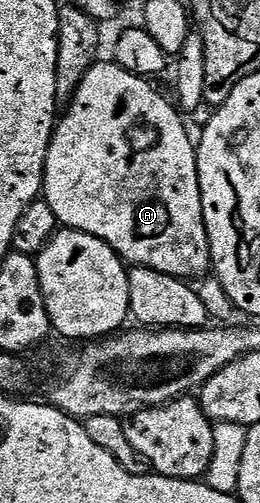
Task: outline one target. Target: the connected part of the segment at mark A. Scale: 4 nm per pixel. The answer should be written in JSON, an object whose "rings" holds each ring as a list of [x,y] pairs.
{"rings":[[[97,63],[90,71],[86,71],[75,95],[72,96],[71,101],[67,102],[65,109],[68,110],[65,113],[63,110],[62,116],[57,120],[56,129],[52,132],[52,142],[46,155],[42,197],[48,202],[50,211],[54,211],[57,222],[63,228],[77,229],[102,239],[115,253],[119,253],[129,266],[162,271],[171,277],[193,279],[192,277],[202,276],[204,272],[207,274],[212,263],[208,232],[202,215],[202,195],[196,170],[196,145],[194,137],[188,134],[188,129],[184,126],[183,119],[185,120],[185,118],[182,116],[181,110],[173,102],[172,106],[152,85],[155,84],[151,80],[134,75],[115,63],[109,63],[109,65]]]}

